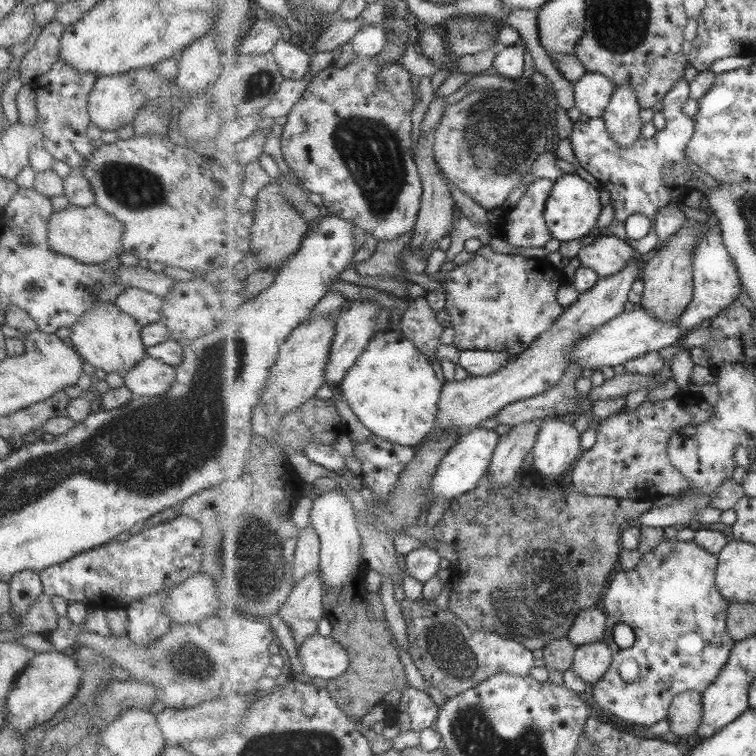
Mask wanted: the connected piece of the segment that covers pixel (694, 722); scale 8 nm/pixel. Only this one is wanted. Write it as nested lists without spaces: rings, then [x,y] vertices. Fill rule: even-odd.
[[[687,691],[673,699],[668,709],[669,730],[675,735],[697,734],[704,716],[704,696],[699,691]]]

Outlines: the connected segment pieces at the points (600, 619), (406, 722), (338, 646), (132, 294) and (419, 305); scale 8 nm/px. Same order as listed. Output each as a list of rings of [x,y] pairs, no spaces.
[[[593,607],[581,611],[575,624],[571,627],[569,639],[577,646],[606,639],[608,615],[603,610]]]
[[[410,685],[397,705],[389,705],[390,724],[399,726],[402,732],[424,731],[438,719],[439,713],[439,704],[435,704],[427,692]]]
[[[315,633],[297,650],[306,678],[339,678],[351,666],[348,650],[332,636]]]
[[[125,287],[114,300],[115,307],[131,316],[141,327],[161,318],[163,298],[140,288]]]
[[[425,296],[409,300],[408,309],[401,316],[399,330],[411,340],[417,348],[430,358],[432,365],[440,363],[435,357],[441,344],[443,326],[437,322],[437,312],[429,306]]]

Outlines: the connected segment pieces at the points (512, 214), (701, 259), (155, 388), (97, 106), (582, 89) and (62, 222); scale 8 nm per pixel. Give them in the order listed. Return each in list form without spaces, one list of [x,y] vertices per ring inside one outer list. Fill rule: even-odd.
[[[535,179],[526,188],[518,203],[507,210],[500,223],[502,238],[514,247],[543,248],[554,236],[545,218],[545,209],[554,180]]]
[[[720,225],[713,230],[705,232],[700,240],[697,240],[695,252],[693,252],[693,278],[695,279],[695,290],[692,303],[685,313],[680,317],[680,328],[685,334],[691,330],[705,327],[707,321],[711,321],[719,313],[728,309],[731,303],[737,301],[744,288],[742,276],[738,271],[736,261],[725,244],[725,238]]]
[[[146,355],[138,364],[122,376],[125,388],[133,396],[160,398],[169,391],[176,374],[175,367],[161,363]]]
[[[131,73],[99,75],[89,91],[86,112],[91,125],[101,131],[115,131],[133,122],[138,110],[146,104]]]
[[[587,72],[575,83],[576,108],[589,118],[602,118],[615,94],[616,86],[601,73]]]
[[[68,204],[58,212],[53,210],[47,219],[47,244],[53,252],[63,254],[83,264],[101,264],[107,260],[115,260],[122,252],[121,237],[123,224],[101,210],[99,206],[79,207]]]

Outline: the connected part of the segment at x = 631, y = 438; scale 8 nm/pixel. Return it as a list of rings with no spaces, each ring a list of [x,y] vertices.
[[[690,388],[668,399],[656,402],[644,401],[636,409],[616,414],[607,412],[599,424],[596,443],[584,451],[580,460],[571,472],[575,488],[581,494],[589,496],[604,496],[620,499],[631,499],[639,502],[659,500],[661,496],[677,496],[685,491],[691,491],[691,482],[684,473],[672,464],[668,456],[669,441],[677,431],[689,425],[705,423],[713,419],[717,411],[712,404],[698,391]]]

